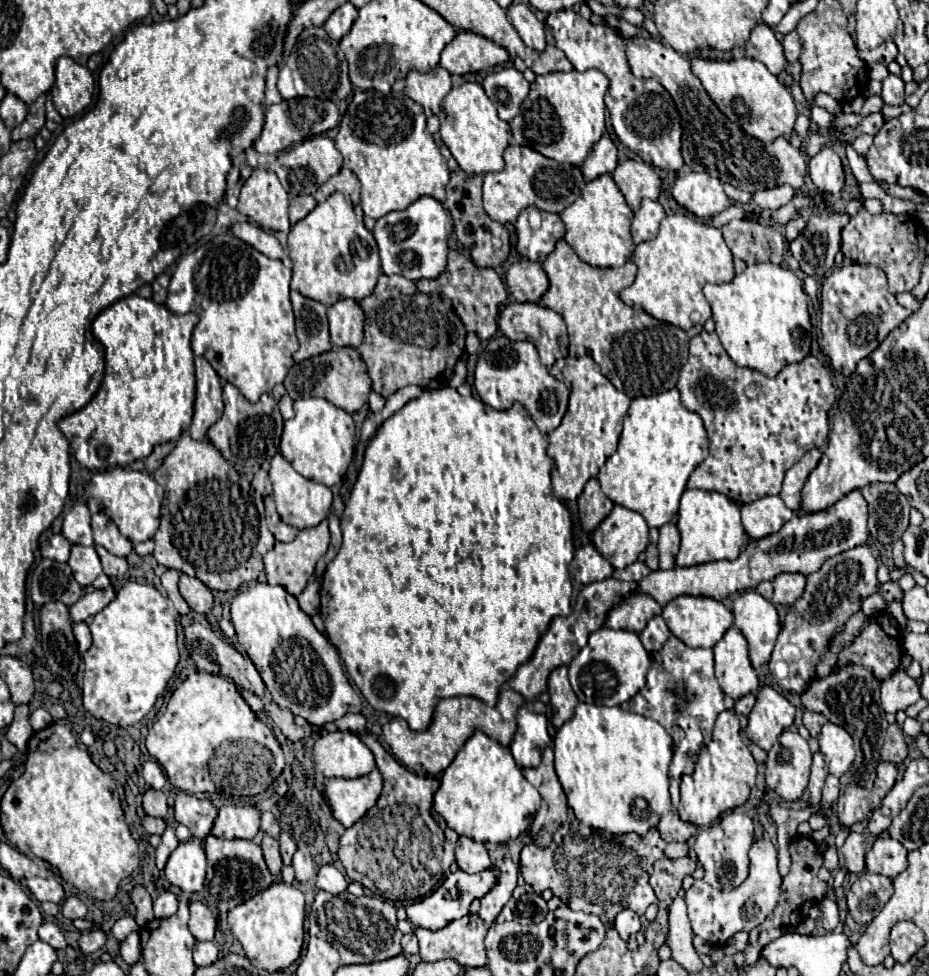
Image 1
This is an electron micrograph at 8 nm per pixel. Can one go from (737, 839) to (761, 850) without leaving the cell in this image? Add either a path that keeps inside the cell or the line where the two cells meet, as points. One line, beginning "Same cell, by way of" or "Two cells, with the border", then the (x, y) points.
Two cells, with the border (703, 880), (714, 889), (724, 890), (725, 892), (730, 892), (739, 887), (748, 878), (748, 853), (752, 843), (755, 841)

